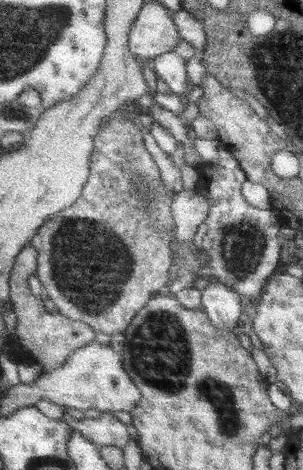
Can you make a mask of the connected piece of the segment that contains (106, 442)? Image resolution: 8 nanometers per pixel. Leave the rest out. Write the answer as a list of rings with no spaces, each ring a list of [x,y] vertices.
[[[101,411],[98,418],[78,420],[66,412],[65,422],[68,422],[74,430],[83,434],[83,437],[92,444],[98,446],[118,446],[124,448],[131,439],[128,435],[127,425],[114,416],[114,412]]]

